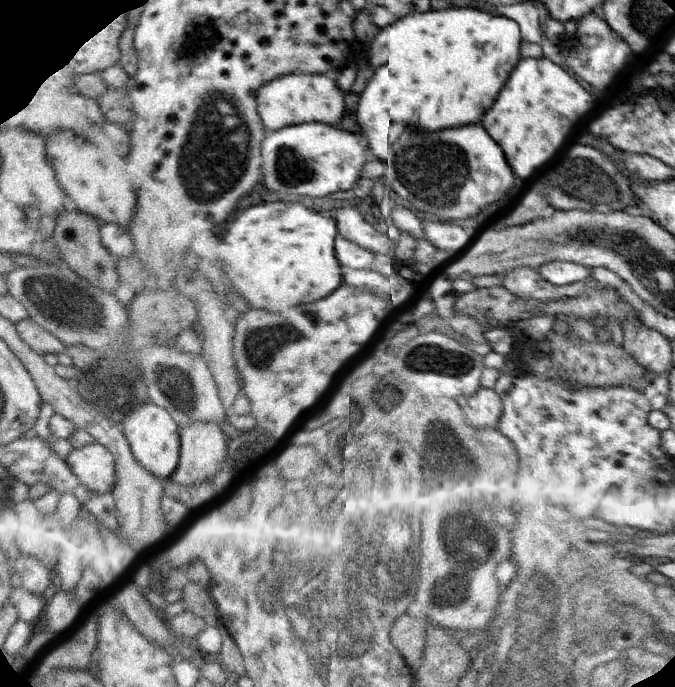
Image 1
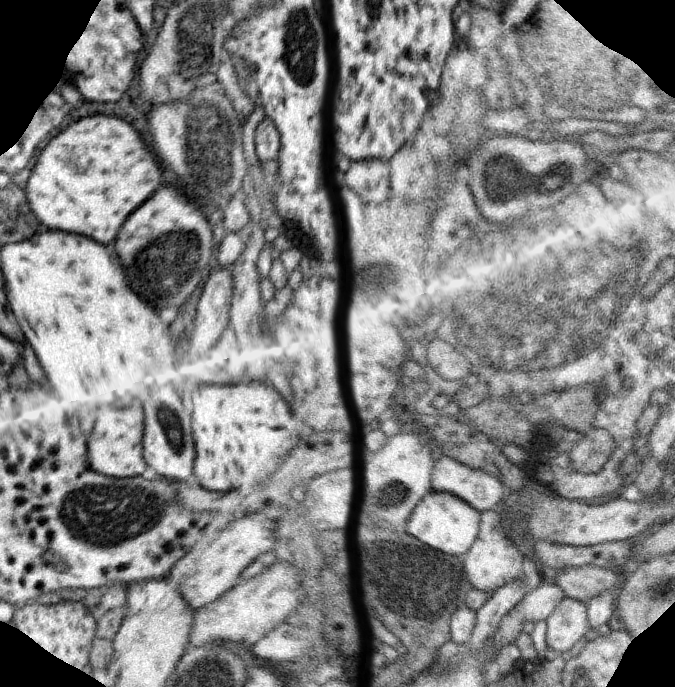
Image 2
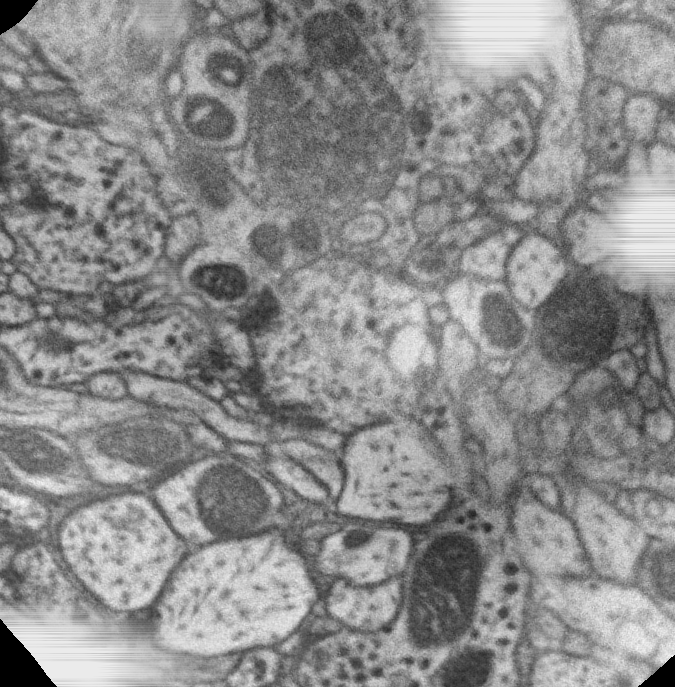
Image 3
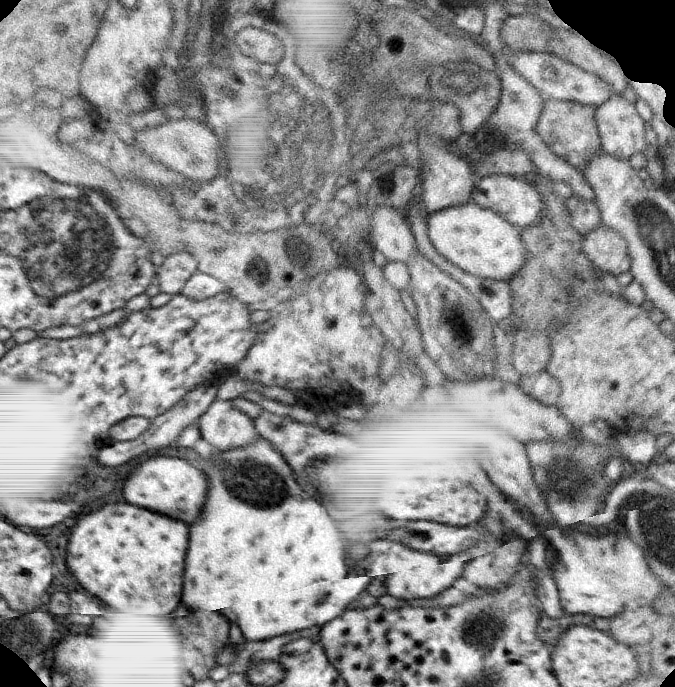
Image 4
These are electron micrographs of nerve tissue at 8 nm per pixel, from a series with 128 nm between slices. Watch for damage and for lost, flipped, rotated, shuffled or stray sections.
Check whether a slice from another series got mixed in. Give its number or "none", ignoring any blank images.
none

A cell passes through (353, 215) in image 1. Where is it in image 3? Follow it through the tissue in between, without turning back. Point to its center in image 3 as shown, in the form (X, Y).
(287, 471)

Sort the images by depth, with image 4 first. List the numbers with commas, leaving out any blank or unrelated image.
4, 2, 3, 1

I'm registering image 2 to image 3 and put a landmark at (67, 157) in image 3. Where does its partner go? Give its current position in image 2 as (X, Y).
(420, 20)

